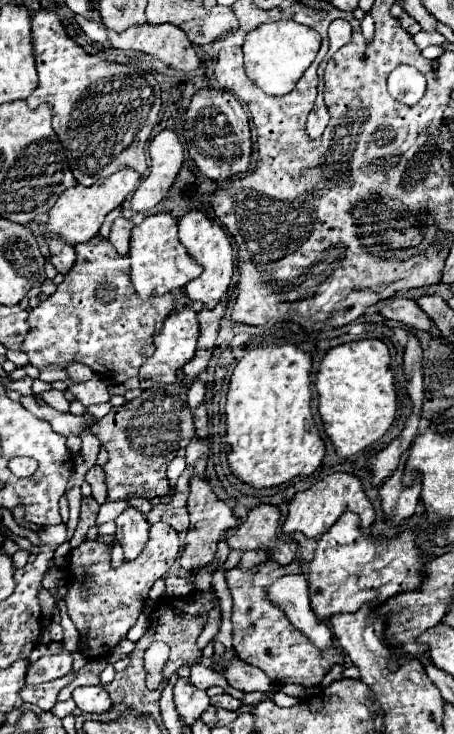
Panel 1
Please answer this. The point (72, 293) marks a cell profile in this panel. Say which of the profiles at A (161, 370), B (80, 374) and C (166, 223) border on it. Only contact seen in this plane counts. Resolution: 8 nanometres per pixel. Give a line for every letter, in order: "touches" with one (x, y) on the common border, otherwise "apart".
A: touches (153, 344)
B: touches (82, 363)
C: touches (135, 288)

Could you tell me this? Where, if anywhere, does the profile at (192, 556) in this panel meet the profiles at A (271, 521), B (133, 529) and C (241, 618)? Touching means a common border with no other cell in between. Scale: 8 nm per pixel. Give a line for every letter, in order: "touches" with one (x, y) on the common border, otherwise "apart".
A: touches (232, 528)
B: apart
C: apart

